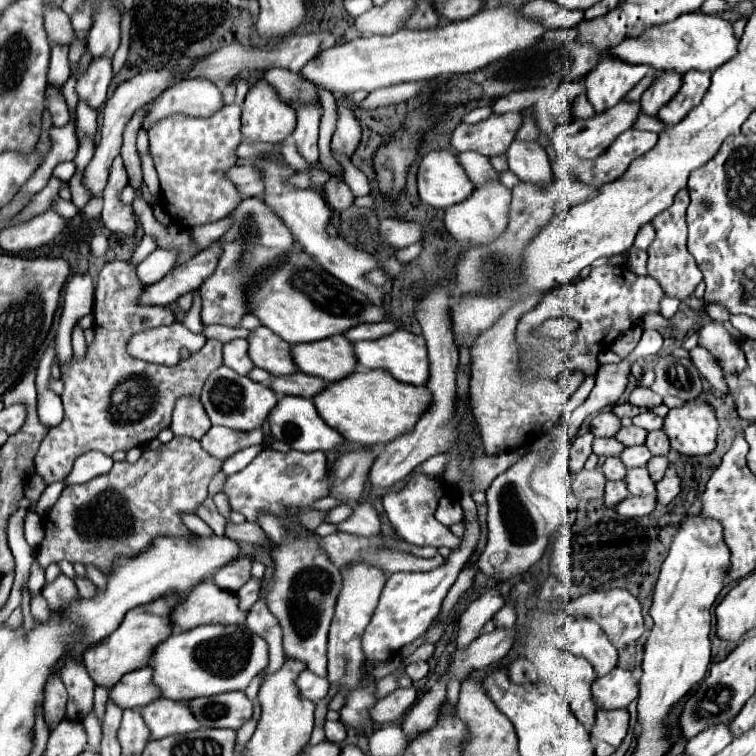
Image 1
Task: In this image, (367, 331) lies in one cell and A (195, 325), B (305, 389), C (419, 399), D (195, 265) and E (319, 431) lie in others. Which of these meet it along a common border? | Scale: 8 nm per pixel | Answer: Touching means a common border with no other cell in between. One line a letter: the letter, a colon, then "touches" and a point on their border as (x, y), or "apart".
A: apart
B: apart
C: apart
D: apart
E: apart

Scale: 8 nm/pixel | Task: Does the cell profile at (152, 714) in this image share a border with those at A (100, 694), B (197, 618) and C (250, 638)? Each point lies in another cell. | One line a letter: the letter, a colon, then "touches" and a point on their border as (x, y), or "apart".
A: apart
B: apart
C: touches (173, 699)

